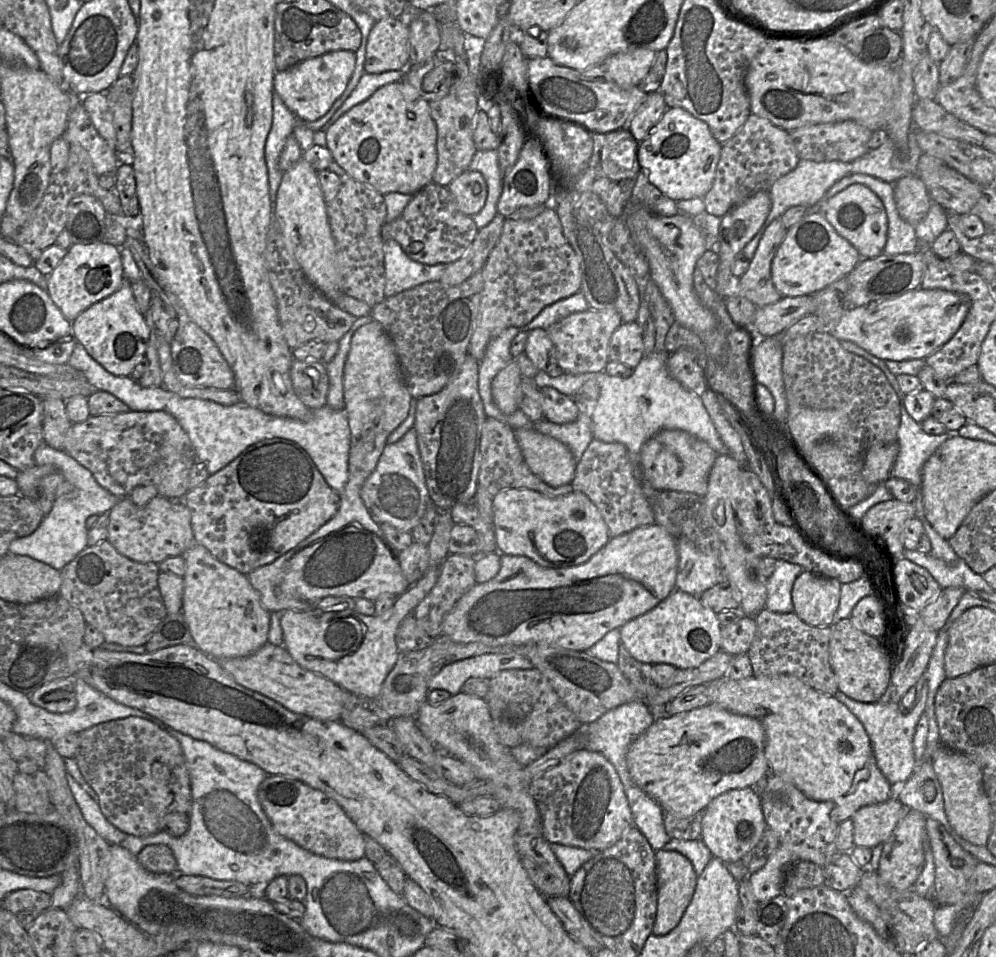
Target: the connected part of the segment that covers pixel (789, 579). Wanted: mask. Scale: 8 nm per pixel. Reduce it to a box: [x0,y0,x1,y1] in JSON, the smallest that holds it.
[764,559,803,613]

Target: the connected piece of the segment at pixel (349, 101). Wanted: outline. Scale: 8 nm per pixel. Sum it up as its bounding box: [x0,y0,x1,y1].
[321,70,404,131]

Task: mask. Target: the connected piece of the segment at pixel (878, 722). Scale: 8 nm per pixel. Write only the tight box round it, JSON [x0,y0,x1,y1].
[833,672,928,787]

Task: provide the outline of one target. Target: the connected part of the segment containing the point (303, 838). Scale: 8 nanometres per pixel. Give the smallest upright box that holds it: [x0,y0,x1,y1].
[258,775,365,861]

